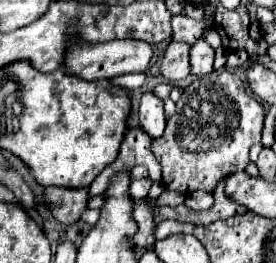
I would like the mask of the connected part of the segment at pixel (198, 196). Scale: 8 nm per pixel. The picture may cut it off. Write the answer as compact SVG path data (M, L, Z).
M195 191L185 197L185 205L191 209L207 209L213 203L213 195L205 191Z

